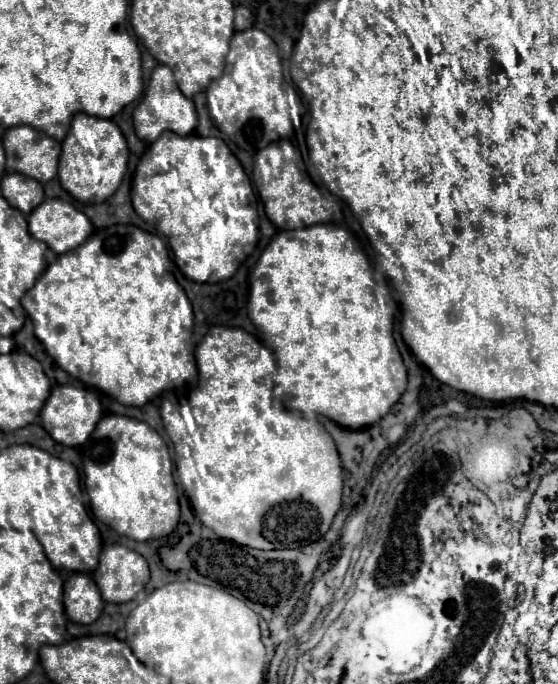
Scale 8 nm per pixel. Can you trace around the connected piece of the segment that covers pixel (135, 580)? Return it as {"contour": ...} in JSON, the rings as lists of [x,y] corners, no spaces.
{"contour":[[[104,546],[94,580],[106,602],[130,602],[150,580],[148,562],[126,546]]]}

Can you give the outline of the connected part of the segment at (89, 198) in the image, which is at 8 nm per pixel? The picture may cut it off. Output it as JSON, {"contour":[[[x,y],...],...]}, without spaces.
{"contour":[[[76,114],[68,136],[62,142],[62,154],[58,164],[58,178],[64,190],[74,198],[88,204],[100,204],[108,200],[120,186],[128,166],[128,146],[120,128],[112,120]]]}

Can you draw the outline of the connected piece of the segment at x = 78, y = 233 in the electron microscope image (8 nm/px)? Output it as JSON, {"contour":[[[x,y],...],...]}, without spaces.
{"contour":[[[48,198],[32,212],[32,236],[46,242],[56,254],[70,252],[92,234],[92,222],[70,202]]]}

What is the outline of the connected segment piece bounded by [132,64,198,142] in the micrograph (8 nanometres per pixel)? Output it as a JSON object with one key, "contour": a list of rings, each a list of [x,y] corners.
{"contour":[[[164,64],[156,66],[154,72],[152,72],[152,78],[150,78],[150,84],[148,84],[148,90],[144,94],[144,98],[140,100],[140,104],[136,106],[134,114],[134,128],[136,128],[136,134],[146,140],[146,142],[154,142],[164,130],[172,130],[180,136],[188,136],[194,132],[196,128],[196,110],[194,110],[194,104],[190,98],[186,98],[180,88],[176,86],[176,80],[172,76],[172,70]]]}

